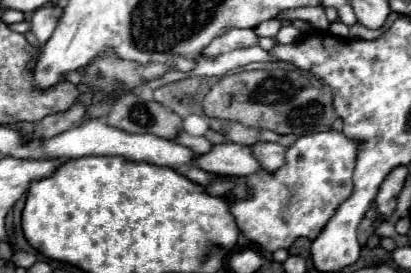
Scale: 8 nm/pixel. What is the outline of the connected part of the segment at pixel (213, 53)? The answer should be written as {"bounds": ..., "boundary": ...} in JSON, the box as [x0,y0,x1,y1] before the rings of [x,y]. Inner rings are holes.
{"bounds":[201,28,257,58],"boundary":[[[229,28],[223,36],[217,36],[215,40],[211,40],[211,44],[207,48],[203,48],[201,56],[205,58],[217,58],[225,52],[231,52],[231,50],[237,50],[237,48],[247,48],[247,46],[255,46],[257,44],[257,34],[247,28],[247,30],[241,30],[241,28]]]}

